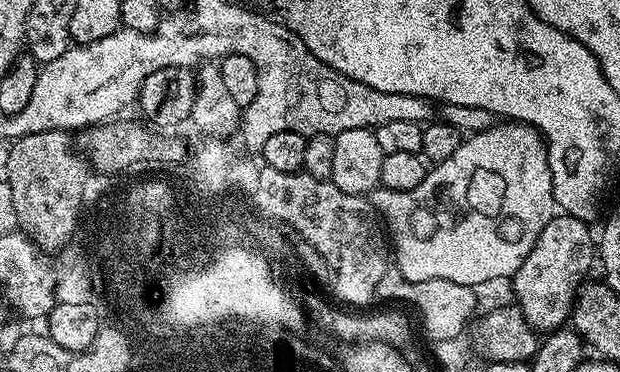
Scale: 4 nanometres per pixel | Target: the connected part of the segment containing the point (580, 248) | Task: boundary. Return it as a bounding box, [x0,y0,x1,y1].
[513,213,597,332]

